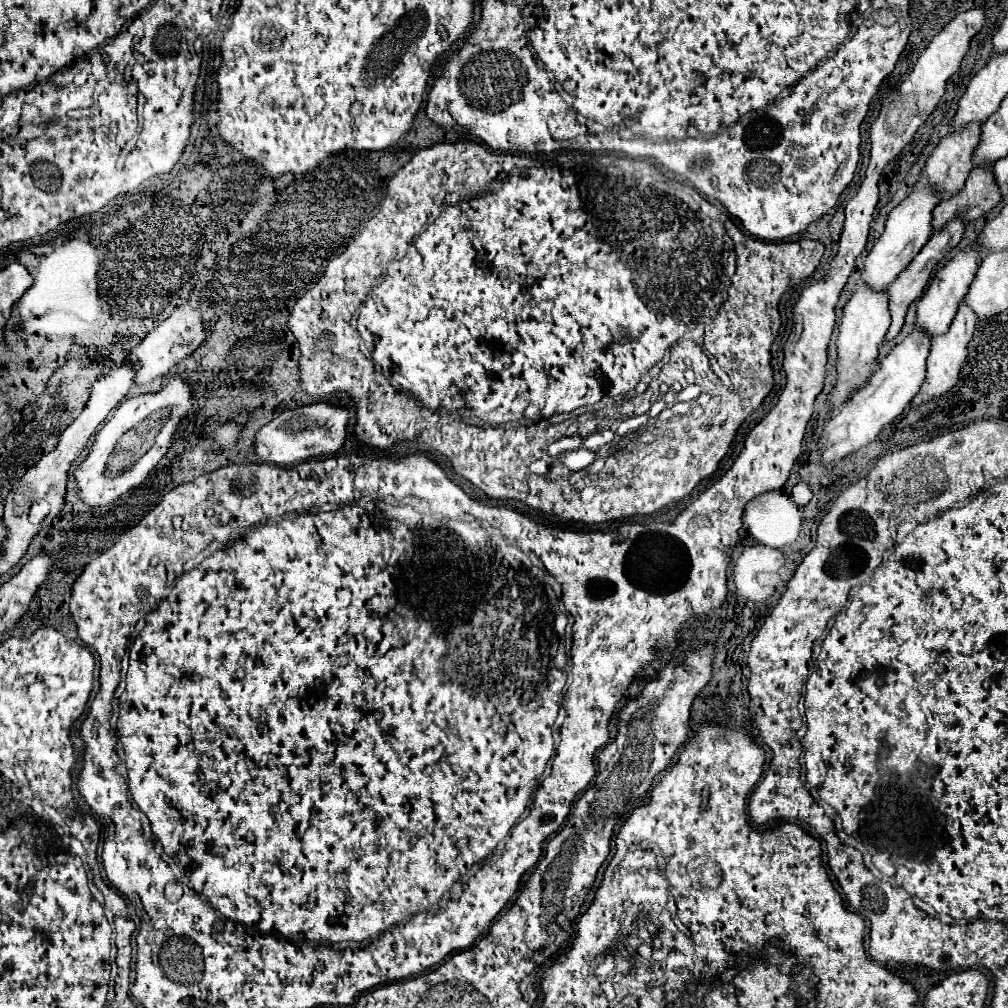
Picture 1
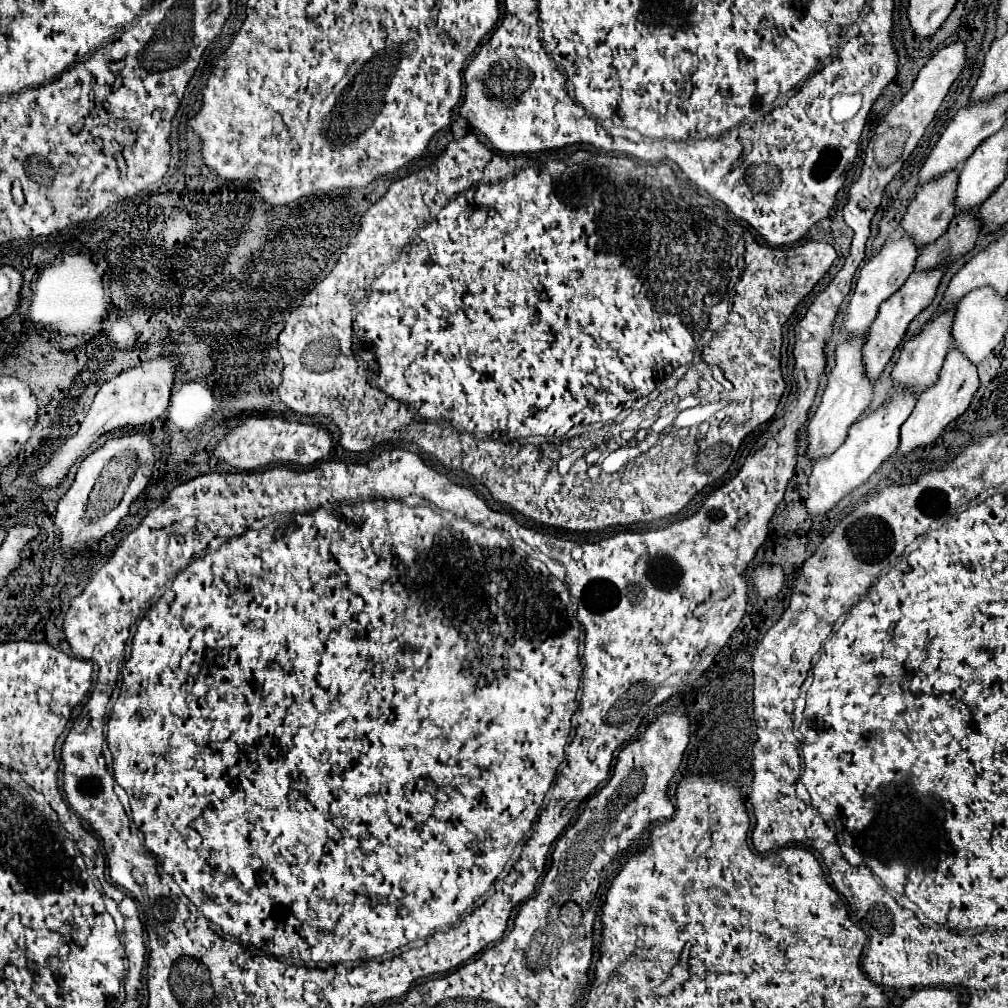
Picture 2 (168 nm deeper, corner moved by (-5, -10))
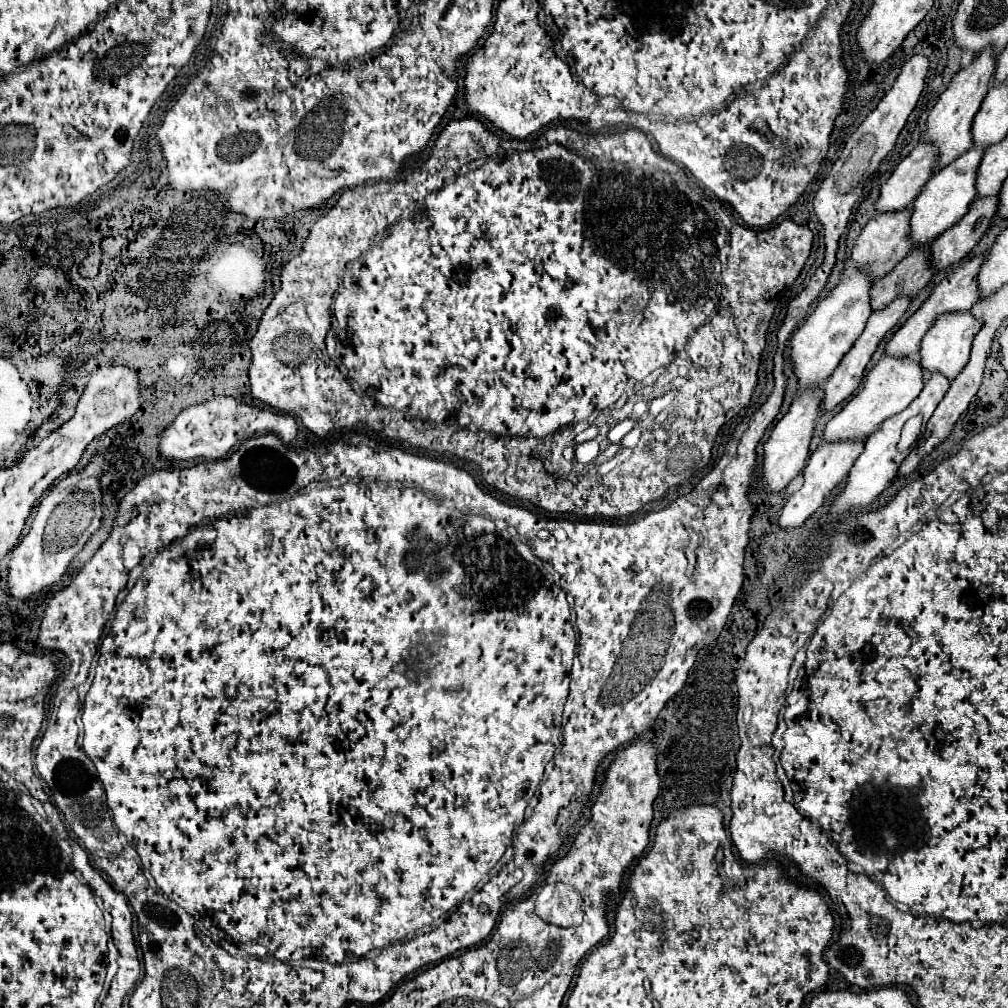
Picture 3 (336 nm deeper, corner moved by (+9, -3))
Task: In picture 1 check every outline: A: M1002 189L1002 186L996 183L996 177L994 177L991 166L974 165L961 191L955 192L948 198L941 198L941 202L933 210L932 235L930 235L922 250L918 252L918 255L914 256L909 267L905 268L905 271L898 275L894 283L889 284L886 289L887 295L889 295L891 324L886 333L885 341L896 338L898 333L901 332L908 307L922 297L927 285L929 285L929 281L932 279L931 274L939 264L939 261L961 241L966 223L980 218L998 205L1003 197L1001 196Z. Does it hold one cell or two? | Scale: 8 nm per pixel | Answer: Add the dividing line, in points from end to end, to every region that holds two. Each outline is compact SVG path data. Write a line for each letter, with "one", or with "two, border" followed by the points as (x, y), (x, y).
A: two, border (965, 223), (960, 217), (955, 217), (951, 218), (939, 230), (933, 231)

